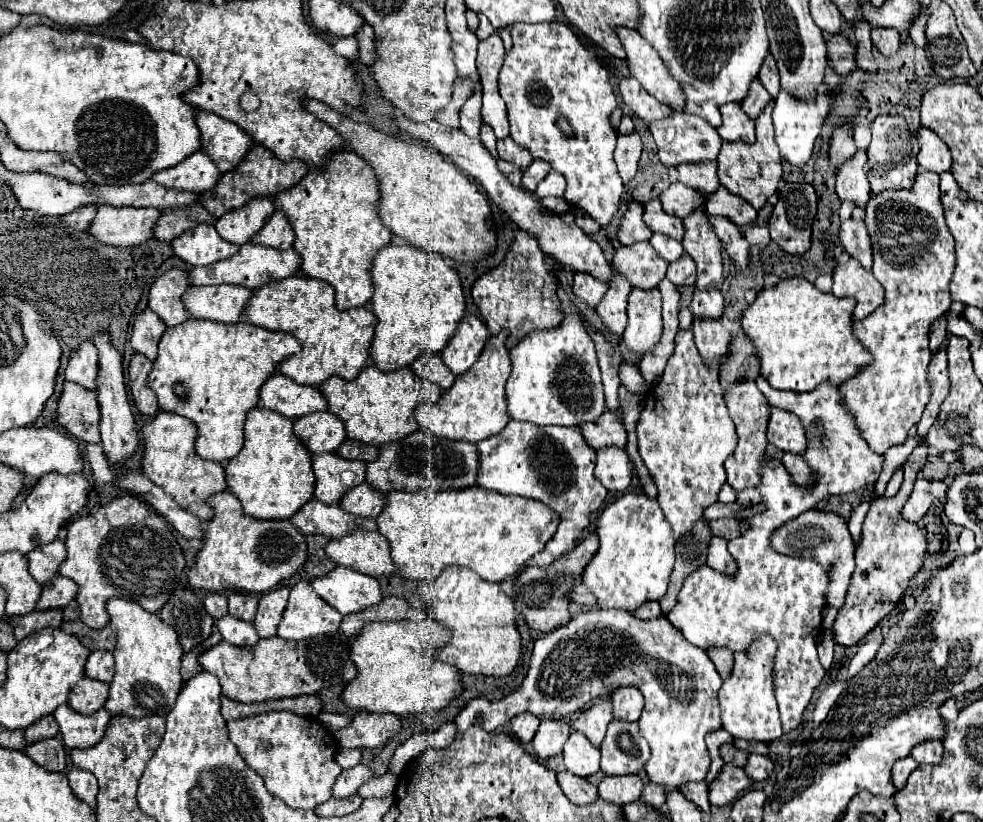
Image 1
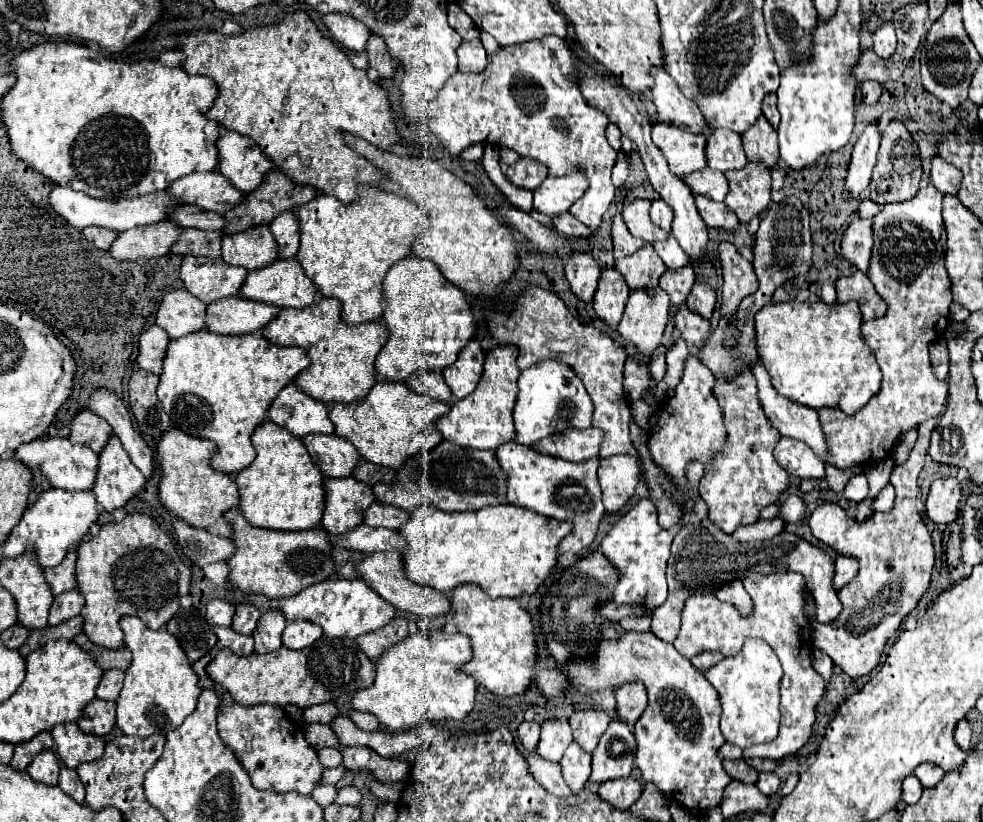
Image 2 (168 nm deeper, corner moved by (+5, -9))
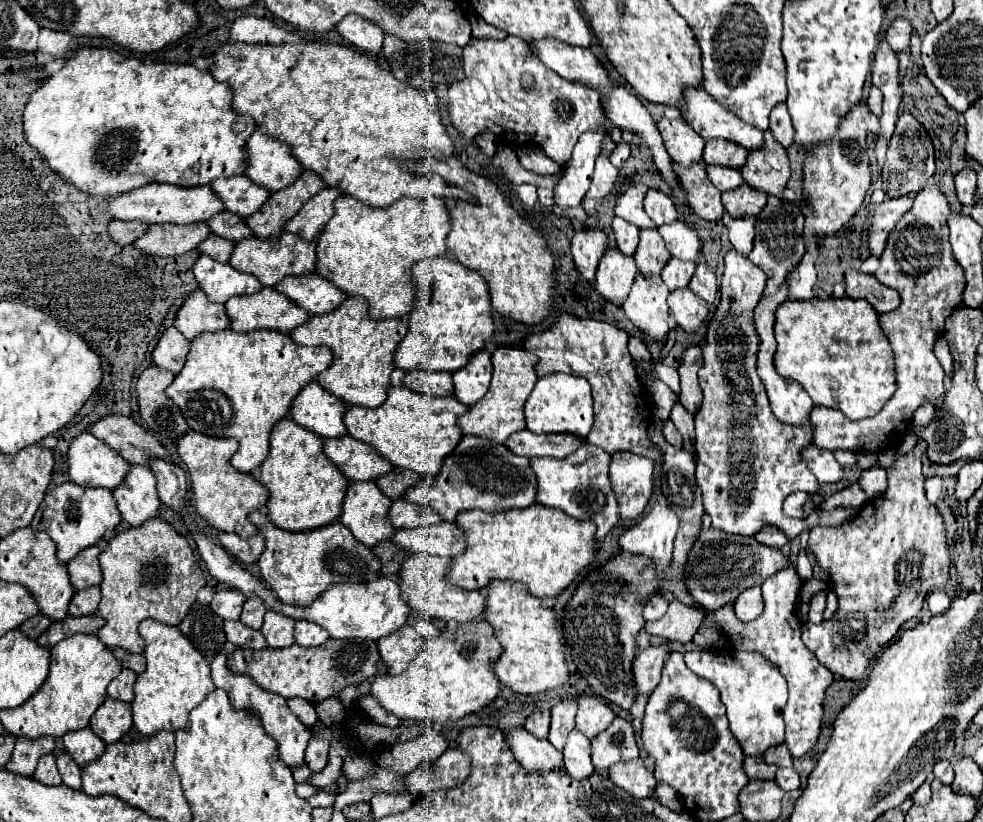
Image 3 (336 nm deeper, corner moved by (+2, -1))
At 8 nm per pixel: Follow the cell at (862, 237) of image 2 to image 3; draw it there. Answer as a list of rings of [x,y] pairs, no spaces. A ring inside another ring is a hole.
[[[914,195],[886,199],[882,205],[876,207],[874,217],[872,217],[872,227],[868,233],[872,255],[878,255],[878,257],[882,255],[884,243],[888,241],[888,235],[892,233],[896,223],[902,219],[902,215],[912,209],[912,199],[914,199]]]

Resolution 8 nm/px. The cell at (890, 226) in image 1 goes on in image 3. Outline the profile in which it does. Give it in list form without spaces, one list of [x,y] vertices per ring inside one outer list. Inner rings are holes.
[[[928,183],[914,199],[912,211],[908,211],[896,229],[890,233],[888,245],[880,257],[880,269],[876,279],[886,287],[900,293],[902,303],[892,313],[880,315],[880,325],[890,339],[896,361],[896,395],[884,405],[884,409],[868,419],[848,421],[836,409],[816,405],[810,413],[810,423],[814,427],[814,443],[822,449],[844,449],[844,451],[868,451],[882,453],[896,449],[910,423],[912,413],[924,403],[940,403],[944,395],[944,369],[934,355],[934,343],[944,333],[944,321],[954,309],[962,305],[964,291],[964,271],[956,267],[952,259],[952,249],[948,243],[948,215],[950,207],[938,185]]]

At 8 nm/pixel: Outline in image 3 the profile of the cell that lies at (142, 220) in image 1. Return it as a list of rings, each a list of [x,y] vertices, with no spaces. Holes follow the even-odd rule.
[[[206,223],[192,225],[152,225],[140,239],[134,241],[134,247],[140,247],[148,255],[158,257],[176,257],[184,255],[198,247],[212,233]]]

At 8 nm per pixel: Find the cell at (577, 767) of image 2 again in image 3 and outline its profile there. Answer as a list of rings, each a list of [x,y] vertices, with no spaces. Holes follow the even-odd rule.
[[[572,731],[564,747],[564,767],[570,777],[584,779],[592,775],[594,765],[590,761],[590,739],[580,731]]]

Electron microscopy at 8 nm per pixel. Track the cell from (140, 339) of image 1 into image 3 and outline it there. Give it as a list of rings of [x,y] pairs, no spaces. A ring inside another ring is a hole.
[[[170,327],[160,337],[160,343],[152,353],[152,361],[166,371],[180,373],[180,367],[184,367],[184,359],[188,355],[188,347],[190,341],[176,327]]]

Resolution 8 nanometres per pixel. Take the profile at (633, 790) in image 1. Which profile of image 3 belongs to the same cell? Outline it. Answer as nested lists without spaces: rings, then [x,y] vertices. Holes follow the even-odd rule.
[[[632,759],[628,763],[616,763],[610,767],[610,781],[624,791],[628,791],[632,797],[652,797],[652,791],[656,789],[654,773],[646,767],[642,759]]]

